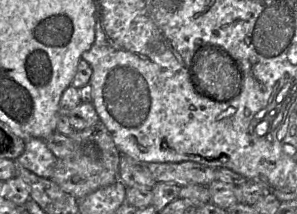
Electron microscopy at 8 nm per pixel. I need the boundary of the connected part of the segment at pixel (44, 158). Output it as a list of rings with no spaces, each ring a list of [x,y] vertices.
[[[28,138],[22,154],[16,163],[43,178],[51,178],[57,158],[48,149],[43,139]]]

